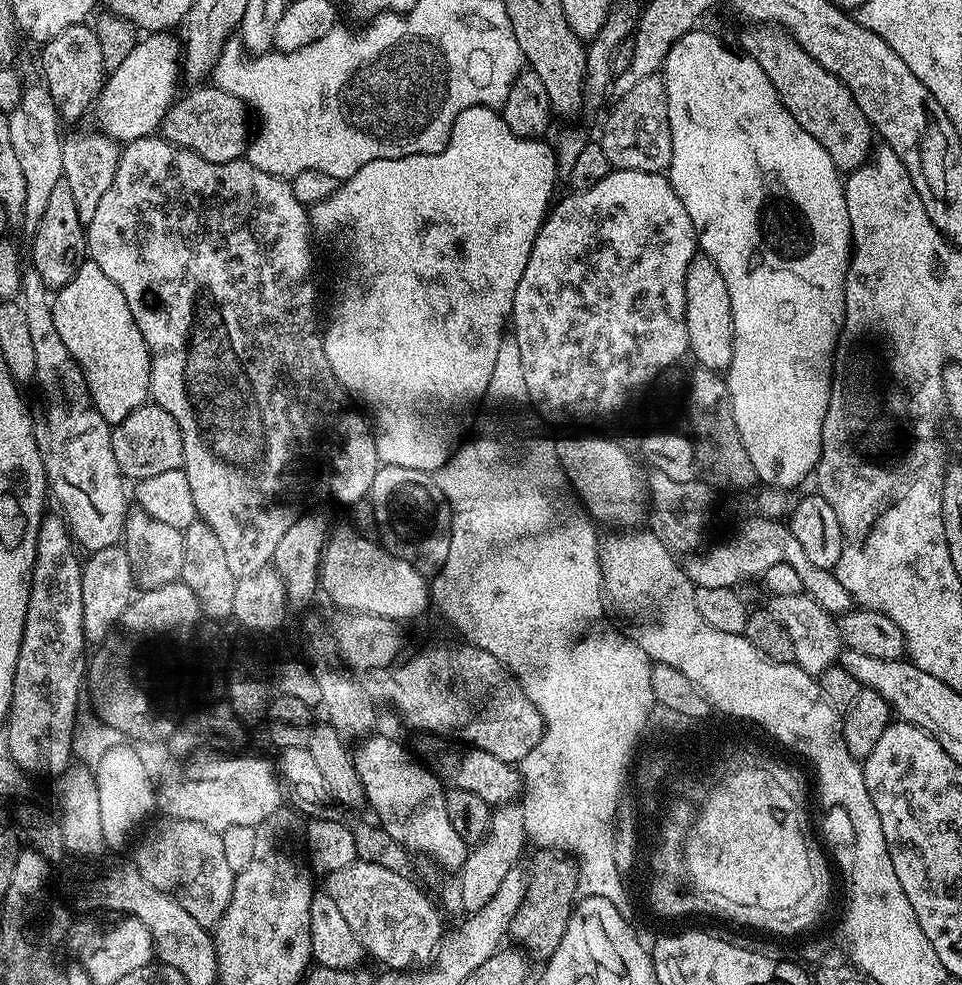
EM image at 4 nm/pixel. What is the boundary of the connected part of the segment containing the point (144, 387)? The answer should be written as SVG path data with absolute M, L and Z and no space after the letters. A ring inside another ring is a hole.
M91 258L51 297L54 326L66 350L78 362L90 390L90 398L110 426L115 426L150 400L150 354L122 290L102 274Z

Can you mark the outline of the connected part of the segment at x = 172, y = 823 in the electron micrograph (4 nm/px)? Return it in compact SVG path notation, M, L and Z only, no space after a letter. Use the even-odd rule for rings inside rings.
M171 818L161 821L161 824L136 848L134 863L138 874L142 874L142 878L146 878L150 886L162 890L162 894L170 894L170 898L174 898L174 902L178 902L178 906L182 906L182 910L186 910L186 914L194 918L194 922L206 929L215 929L230 906L236 881L236 873L230 870L229 863L226 862L221 833L210 830L210 826L202 826L202 822L186 822Z

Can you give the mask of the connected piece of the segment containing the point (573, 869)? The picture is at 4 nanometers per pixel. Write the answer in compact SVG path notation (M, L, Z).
M540 850L532 860L532 869L526 872L528 889L524 895L518 914L514 914L510 936L533 961L546 962L558 950L558 942L562 942L562 934L566 934L566 926L572 917L572 909L578 900L578 868L567 855L551 850Z

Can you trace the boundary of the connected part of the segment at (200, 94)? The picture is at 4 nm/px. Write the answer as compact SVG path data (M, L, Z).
M204 86L193 87L196 88L193 92L188 92L185 96L183 93L173 103L162 125L164 139L170 144L178 145L180 148L192 149L193 152L197 152L202 158L206 158L206 162L221 164L222 162L241 159L247 153L250 139L250 128L248 132L248 116L250 120L249 109L238 98L234 98L232 94L226 94L220 88L215 86L207 86L208 88L200 87Z

